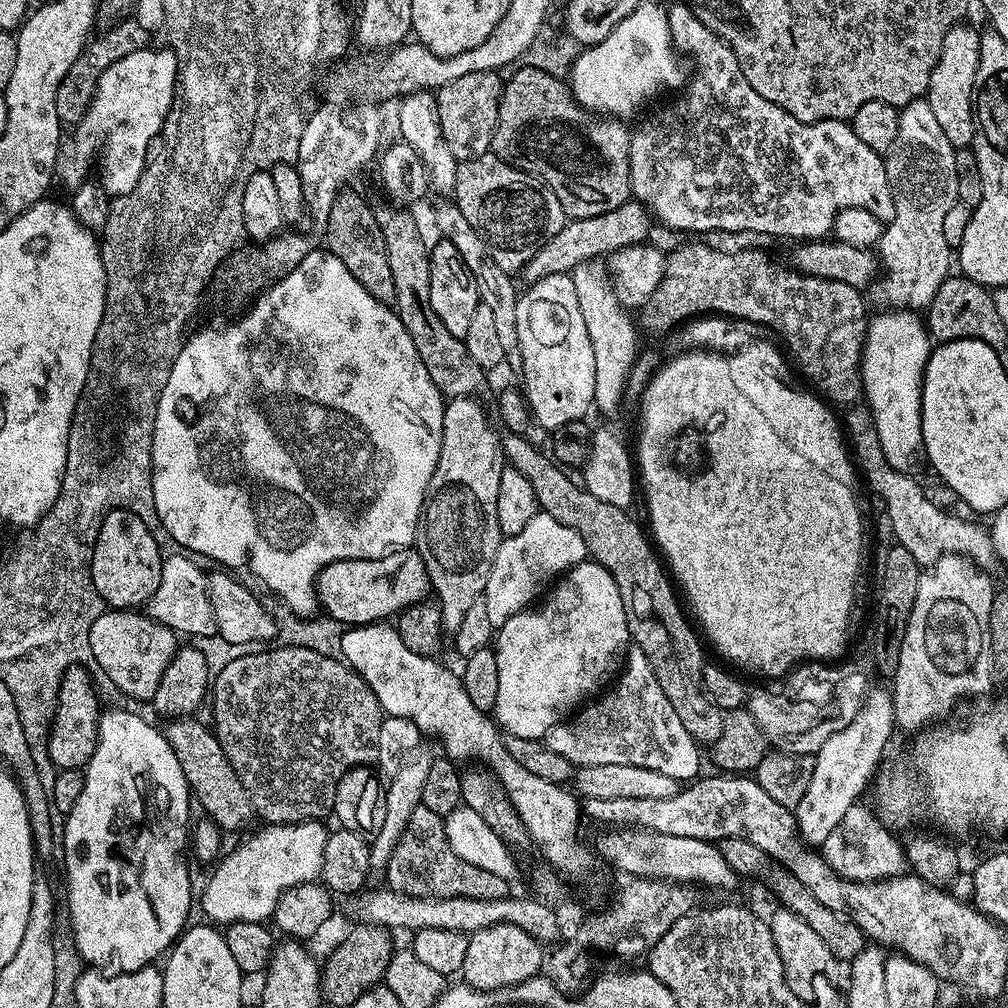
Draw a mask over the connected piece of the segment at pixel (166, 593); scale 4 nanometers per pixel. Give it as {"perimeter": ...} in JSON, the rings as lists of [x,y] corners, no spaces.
{"perimeter":[[[172,554],[163,561],[160,581],[154,594],[146,602],[146,612],[156,623],[163,624],[173,633],[185,632],[188,636],[213,635],[216,632],[216,623],[208,597],[208,576],[195,562],[197,563],[188,554]]]}

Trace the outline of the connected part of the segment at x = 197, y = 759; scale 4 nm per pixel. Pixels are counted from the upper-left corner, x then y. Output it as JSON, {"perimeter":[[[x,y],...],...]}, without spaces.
{"perimeter":[[[181,716],[167,721],[163,725],[164,737],[174,750],[174,758],[178,758],[178,766],[182,766],[182,774],[186,774],[188,791],[198,803],[204,807],[209,821],[220,830],[232,832],[240,828],[248,819],[254,816],[251,798],[244,789],[238,774],[231,768],[218,742],[215,731],[208,728],[202,721],[192,716]]]}

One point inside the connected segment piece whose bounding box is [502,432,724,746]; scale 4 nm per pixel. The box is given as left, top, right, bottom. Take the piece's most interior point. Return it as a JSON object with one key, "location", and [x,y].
{"location":[656,624]}

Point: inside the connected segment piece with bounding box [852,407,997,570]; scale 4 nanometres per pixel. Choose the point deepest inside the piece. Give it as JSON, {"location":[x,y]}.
{"location":[928,531]}

